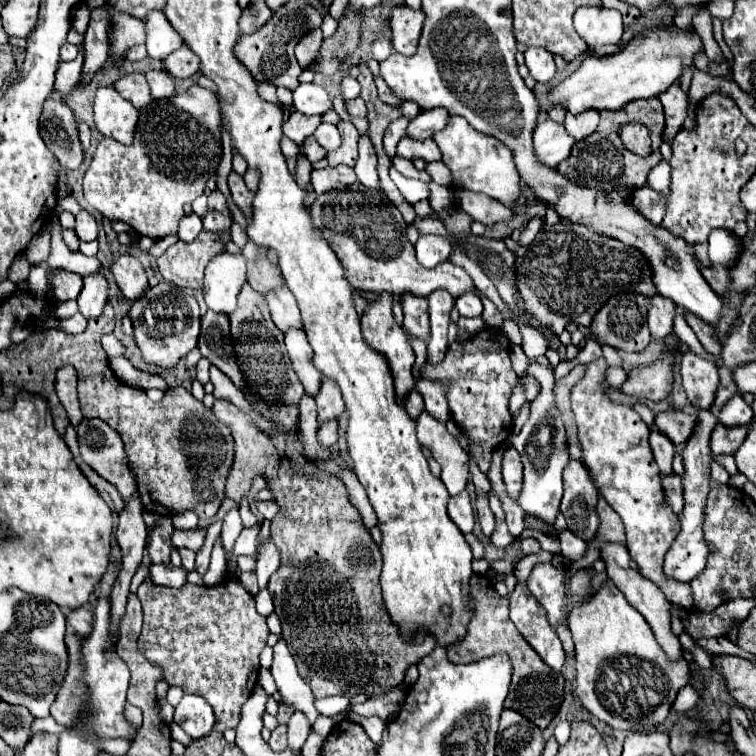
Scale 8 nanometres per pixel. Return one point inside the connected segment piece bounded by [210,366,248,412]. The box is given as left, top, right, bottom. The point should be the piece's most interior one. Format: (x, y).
(223, 388)

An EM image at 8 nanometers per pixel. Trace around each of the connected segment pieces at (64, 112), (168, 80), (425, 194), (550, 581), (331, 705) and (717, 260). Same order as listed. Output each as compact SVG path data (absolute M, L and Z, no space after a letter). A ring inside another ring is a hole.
M48 98L44 102L40 136L64 168L76 170L82 164L84 150L78 138L78 124L72 110L60 98Z
M148 70L146 72L146 80L150 84L152 98L156 98L156 100L172 98L172 94L176 94L174 78L166 70Z
M391 165L389 175L392 181L396 184L401 194L409 200L411 204L415 204L422 200L428 200L430 192L426 183L416 180L408 179L402 176L394 167Z
M540 562L532 568L526 584L536 600L546 608L550 624L556 628L562 616L566 598L566 572L554 568L550 562Z
M330 696L330 698L316 700L316 710L320 710L320 714L326 714L326 716L336 716L346 706L348 706L348 696Z
M712 230L708 244L710 244L708 254L712 264L730 268L740 256L740 240L730 230Z

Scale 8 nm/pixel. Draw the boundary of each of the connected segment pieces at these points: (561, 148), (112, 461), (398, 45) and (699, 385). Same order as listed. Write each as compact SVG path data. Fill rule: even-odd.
M550 118L542 120L534 130L534 150L542 164L556 168L562 160L568 158L574 138L564 130L564 124L558 124Z
M82 420L78 426L78 442L80 442L80 454L84 462L96 470L102 478L106 478L110 484L114 484L124 498L130 498L136 492L136 476L132 470L128 470L128 456L124 452L124 442L116 430L112 430L106 422L102 420Z
M406 4L394 6L390 16L390 32L392 32L394 50L404 56L412 56L420 40L422 24L424 24L422 10L412 10Z
M688 350L682 356L680 374L690 404L698 410L710 408L716 398L716 386L718 386L716 366L708 360L698 358L692 350Z

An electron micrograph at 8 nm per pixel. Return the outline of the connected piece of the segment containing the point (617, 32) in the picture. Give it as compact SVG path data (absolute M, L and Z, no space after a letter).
M578 8L574 28L590 48L596 44L620 44L624 32L622 14L608 8Z

